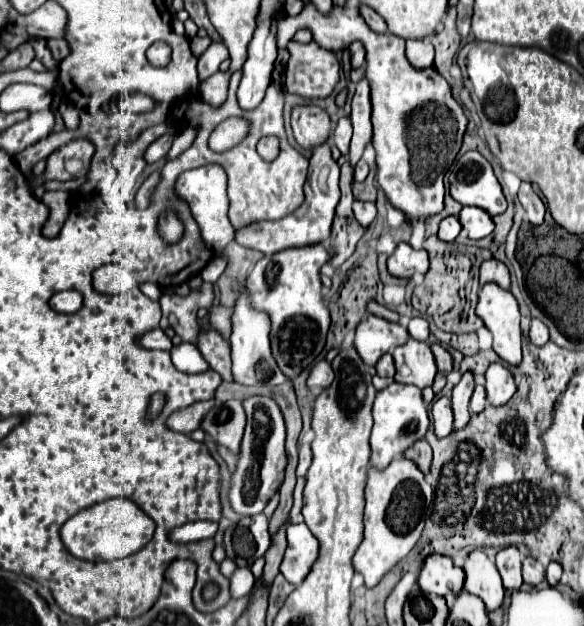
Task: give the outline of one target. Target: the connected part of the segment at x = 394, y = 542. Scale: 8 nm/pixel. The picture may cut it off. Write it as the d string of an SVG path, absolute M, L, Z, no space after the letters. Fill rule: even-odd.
M397 458L385 470L369 468L365 500L365 538L353 556L353 566L359 574L363 574L365 586L373 588L389 568L393 568L411 552L411 548L419 540L427 518L427 510L433 502L433 488L425 482L423 472L413 460ZM393 494L395 516L387 516L387 508L393 500Z

